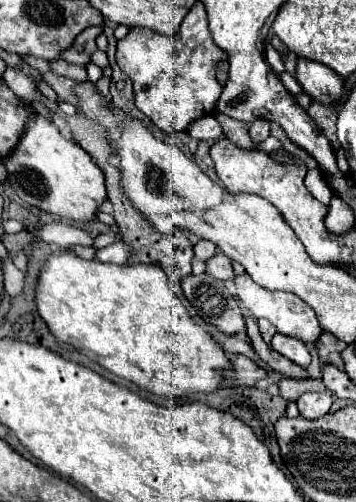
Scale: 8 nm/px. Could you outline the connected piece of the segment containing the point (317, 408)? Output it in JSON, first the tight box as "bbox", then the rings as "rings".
{"bbox":[297,393,331,419],"rings":[[[303,393],[297,399],[297,405],[305,419],[317,419],[329,411],[331,397],[327,393]]]}

